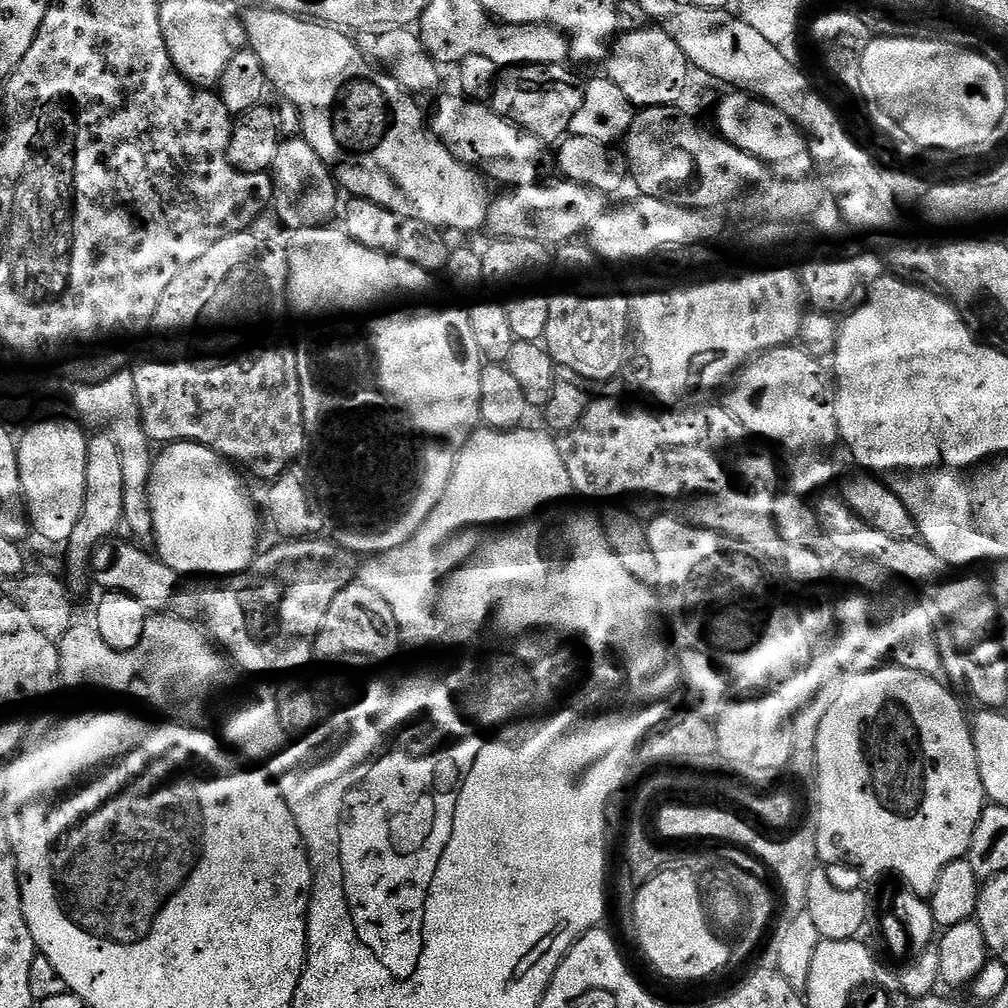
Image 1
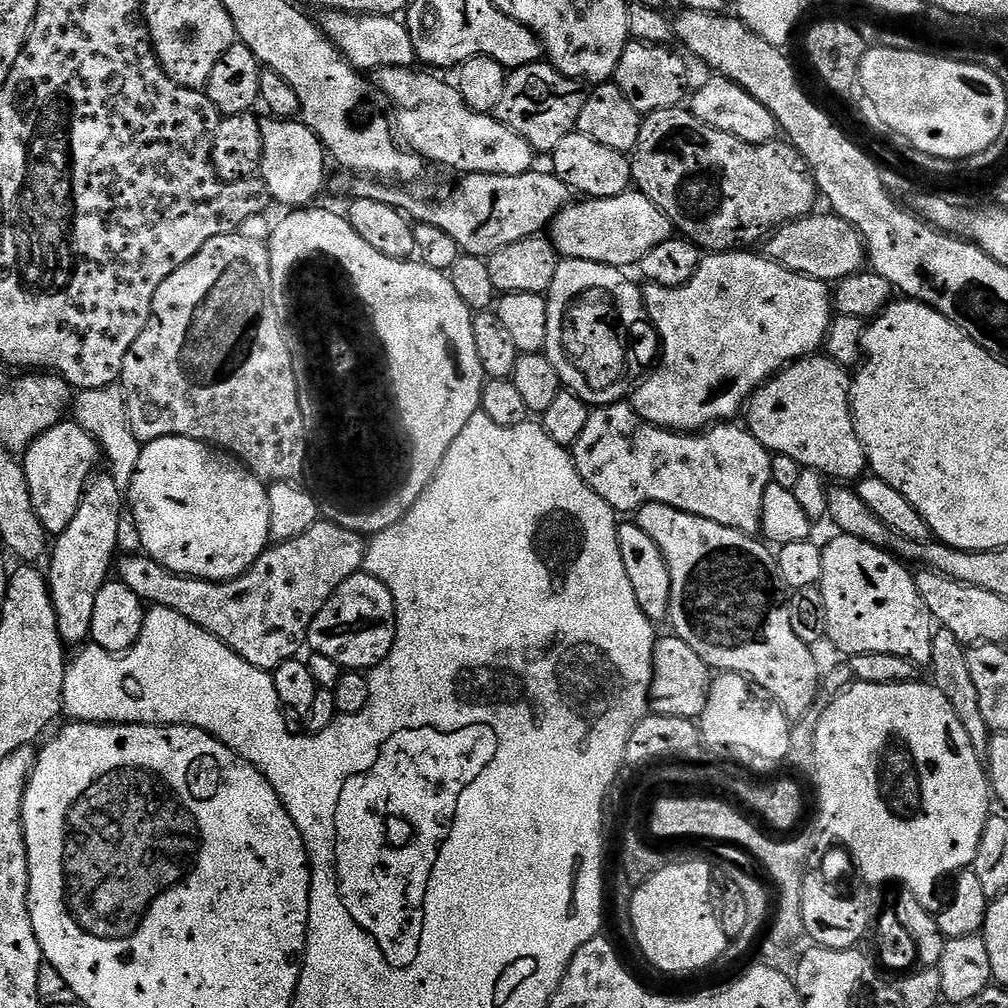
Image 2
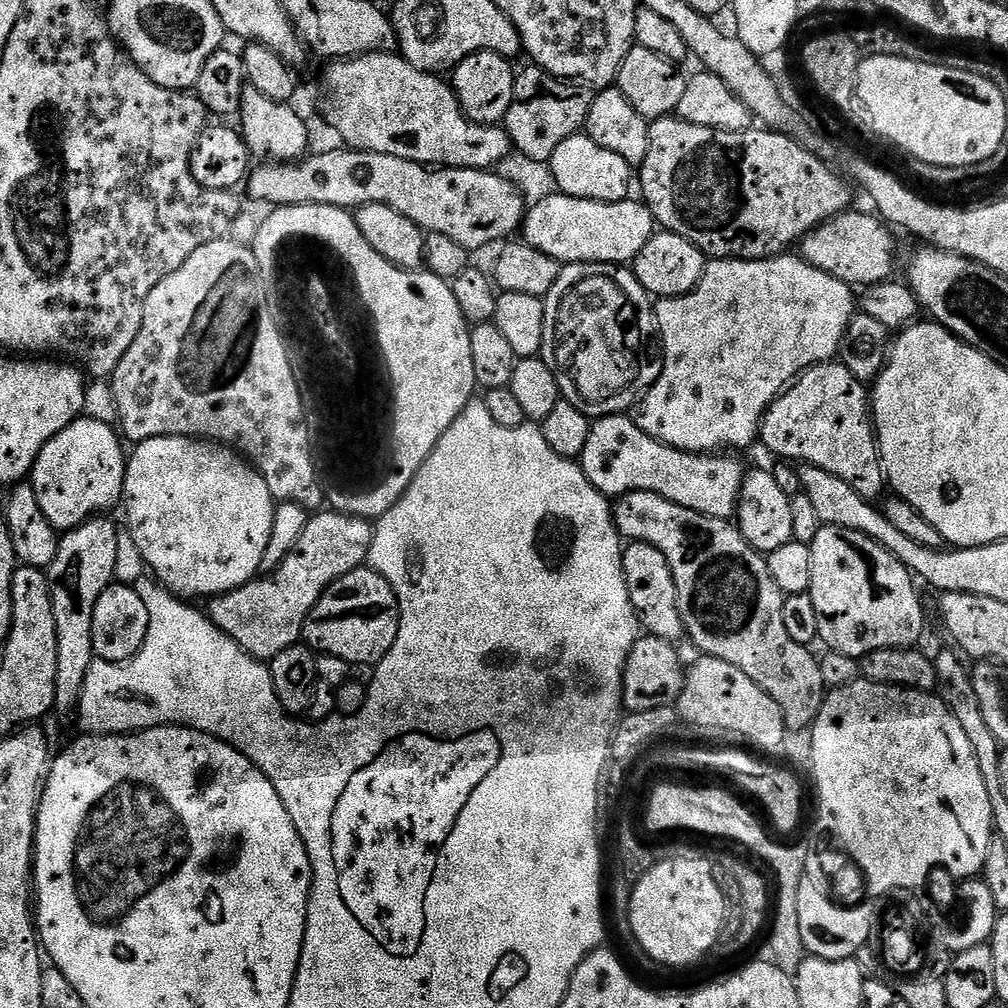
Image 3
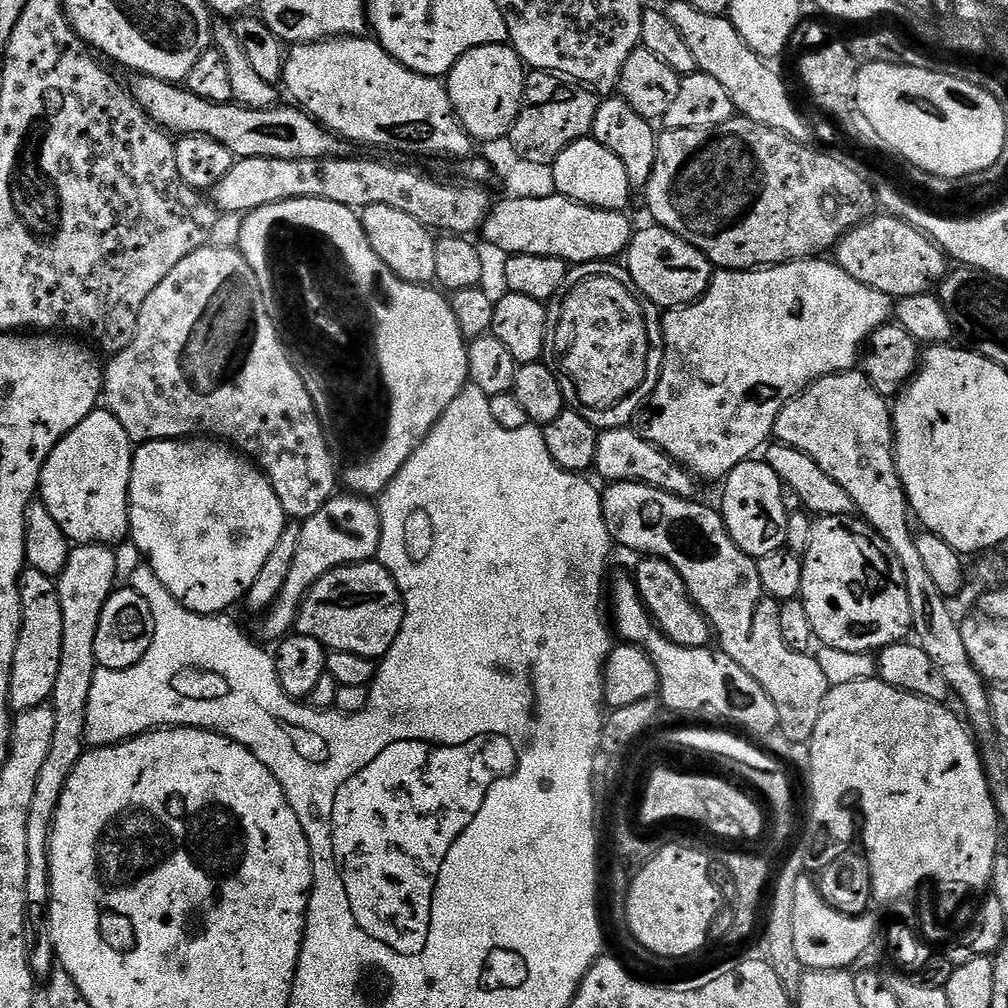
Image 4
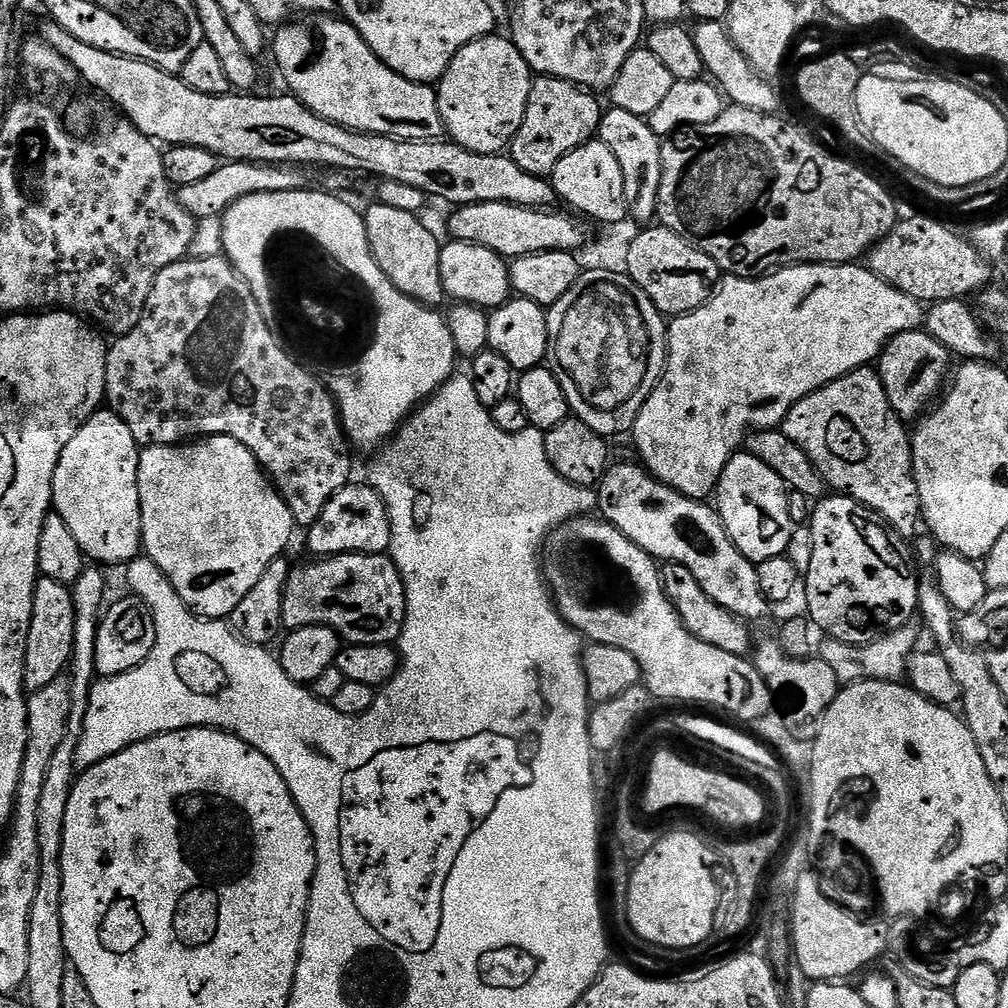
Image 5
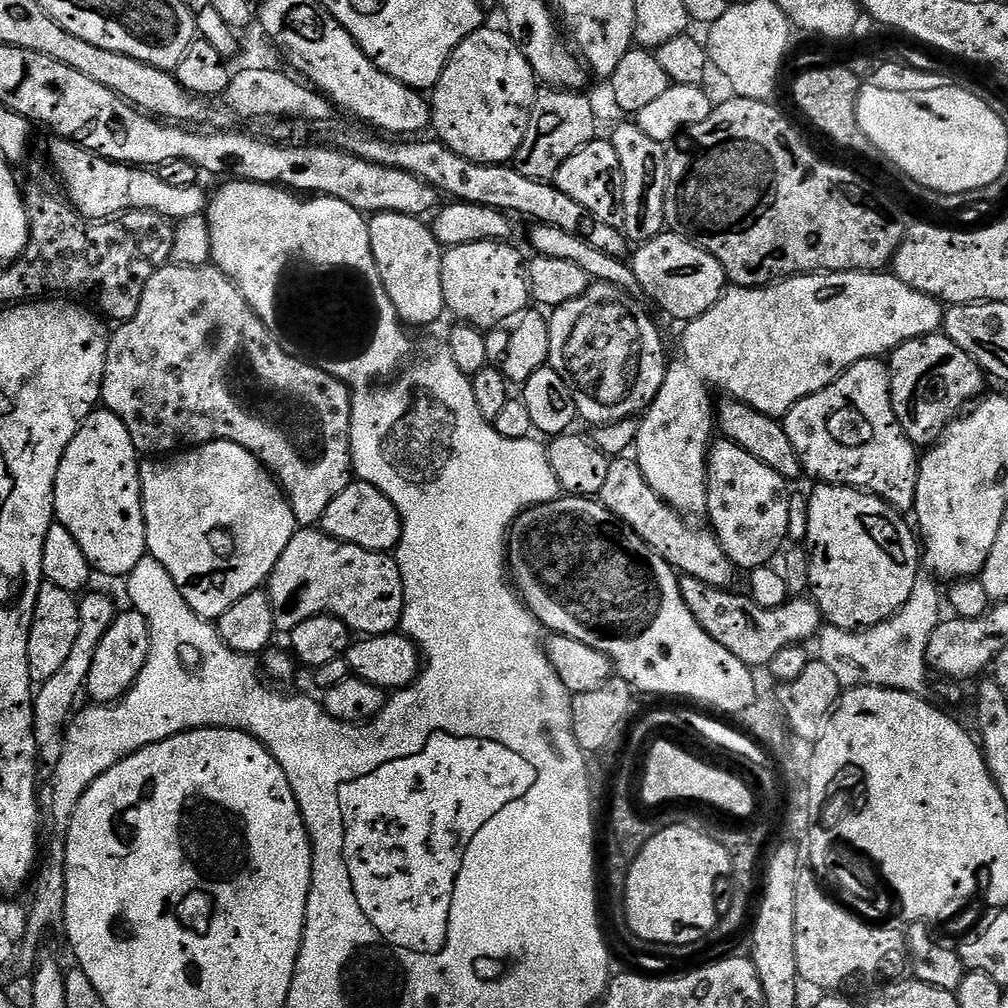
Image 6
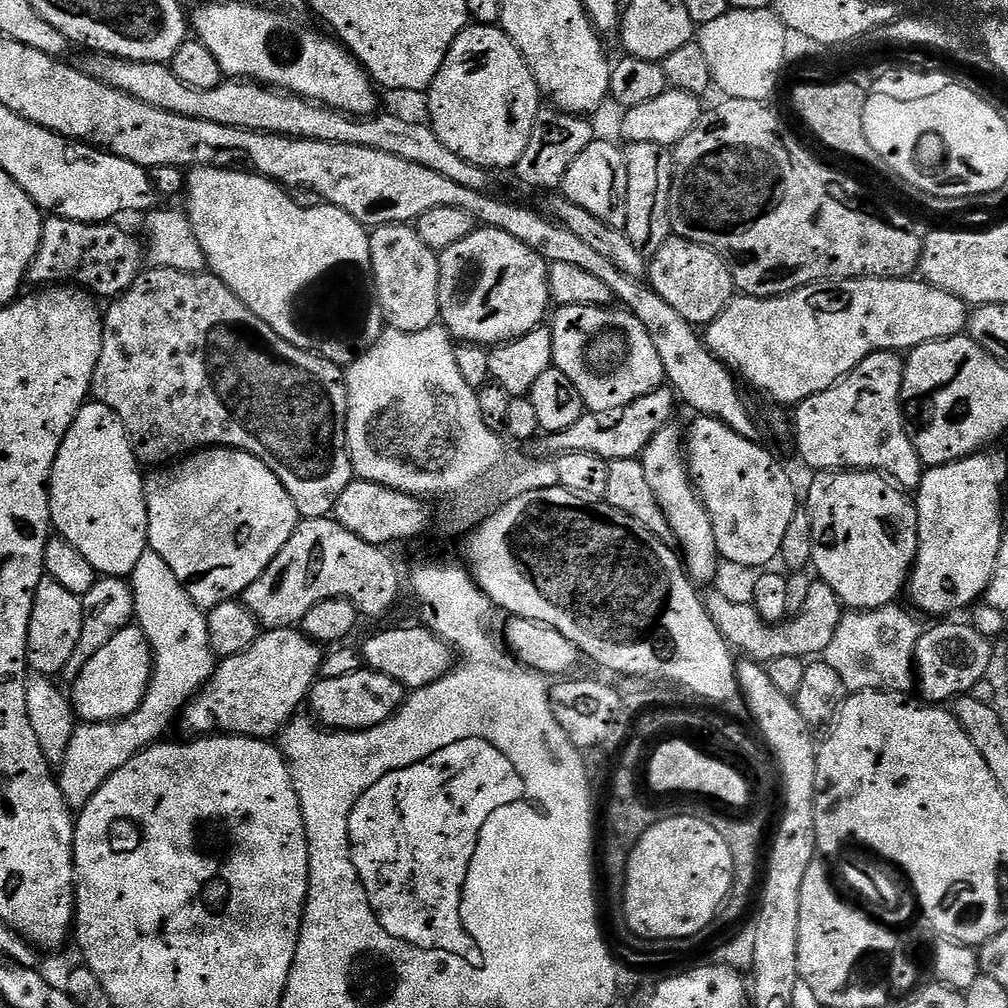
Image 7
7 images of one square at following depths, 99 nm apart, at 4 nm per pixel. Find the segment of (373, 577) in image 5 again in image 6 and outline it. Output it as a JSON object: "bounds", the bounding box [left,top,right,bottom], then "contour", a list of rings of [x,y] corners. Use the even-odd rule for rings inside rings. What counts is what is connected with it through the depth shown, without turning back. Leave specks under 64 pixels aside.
{"bounds":[266,526,404,637],"contour":[[[316,526],[301,527],[290,538],[290,546],[282,550],[282,558],[274,566],[266,581],[266,591],[270,598],[270,610],[274,610],[274,626],[277,633],[291,634],[298,622],[306,618],[331,615],[352,629],[353,633],[365,637],[385,636],[400,628],[404,613],[404,583],[395,559],[387,552],[371,552],[362,546],[335,540]]]}

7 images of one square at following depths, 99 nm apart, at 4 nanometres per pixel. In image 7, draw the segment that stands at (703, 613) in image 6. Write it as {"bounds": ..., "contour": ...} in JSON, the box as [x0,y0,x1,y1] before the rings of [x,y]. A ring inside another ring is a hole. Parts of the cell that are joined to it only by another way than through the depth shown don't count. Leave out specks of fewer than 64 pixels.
{"bounds":[703,582,846,666],"contour":[[[813,582],[810,586],[810,594],[806,594],[806,602],[802,606],[800,615],[774,625],[759,618],[744,620],[745,604],[730,602],[730,599],[718,591],[709,592],[709,596],[703,597],[704,605],[714,622],[714,626],[718,626],[718,630],[728,647],[737,653],[744,652],[740,654],[743,654],[747,659],[757,660],[759,664],[765,666],[774,658],[790,658],[791,656],[816,658],[824,654],[834,638],[834,632],[839,626],[840,619],[846,613],[838,594],[834,594],[834,590],[830,590],[830,586],[826,586],[822,582]]]}

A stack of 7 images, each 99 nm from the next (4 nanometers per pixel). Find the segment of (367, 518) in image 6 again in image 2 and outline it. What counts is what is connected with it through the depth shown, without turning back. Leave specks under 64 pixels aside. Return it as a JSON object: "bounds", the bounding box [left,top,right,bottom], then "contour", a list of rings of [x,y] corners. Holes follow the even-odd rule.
{"bounds":[118,522,366,672],"contour":[[[321,522],[314,525],[310,530],[306,530],[306,534],[302,534],[302,538],[294,538],[285,544],[273,543],[271,547],[261,554],[254,562],[254,566],[237,576],[235,580],[199,580],[193,576],[178,576],[176,573],[166,570],[158,562],[154,562],[146,555],[137,554],[137,556],[128,556],[124,561],[121,559],[118,564],[118,572],[120,568],[120,580],[129,588],[131,595],[137,600],[143,600],[145,605],[155,606],[157,608],[169,608],[178,614],[182,614],[182,618],[190,618],[190,622],[194,622],[202,630],[206,630],[210,634],[214,634],[226,646],[230,646],[236,653],[246,662],[250,662],[250,666],[258,666],[264,672],[275,672],[278,666],[282,666],[282,662],[287,660],[295,660],[301,655],[300,651],[305,651],[308,643],[308,631],[314,622],[314,618],[318,614],[318,610],[322,610],[322,606],[326,606],[326,602],[338,590],[338,586],[342,586],[342,582],[346,582],[346,578],[350,578],[355,572],[361,571],[364,567],[364,553],[366,551],[365,537],[354,530],[346,530],[342,526],[331,522]]]}

